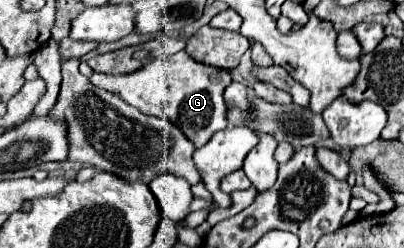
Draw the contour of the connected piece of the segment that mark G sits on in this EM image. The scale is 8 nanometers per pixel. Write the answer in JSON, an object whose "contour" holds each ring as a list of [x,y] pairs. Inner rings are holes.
{"contour":[[[185,51],[153,59],[131,75],[115,77],[115,75],[93,73],[89,81],[99,89],[121,95],[125,103],[137,107],[147,115],[169,119],[187,135],[187,139],[195,143],[195,147],[203,147],[213,133],[227,127],[227,117],[225,117],[227,105],[223,99],[223,91],[231,83],[231,73],[211,65],[197,63]]]}

